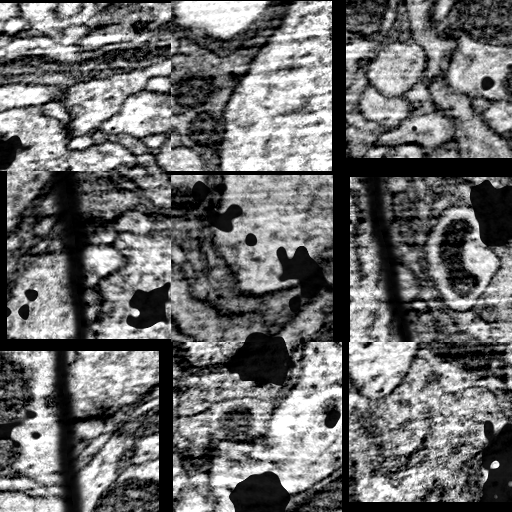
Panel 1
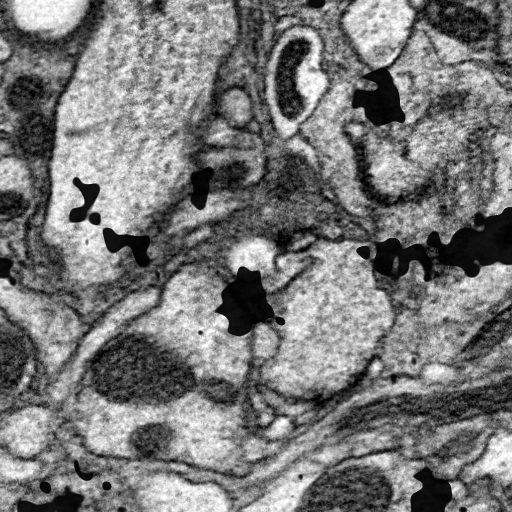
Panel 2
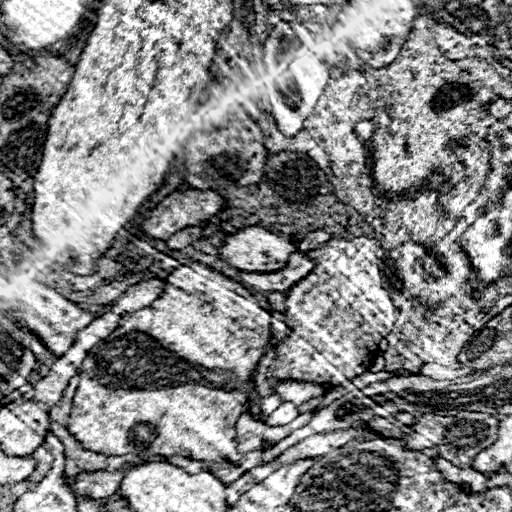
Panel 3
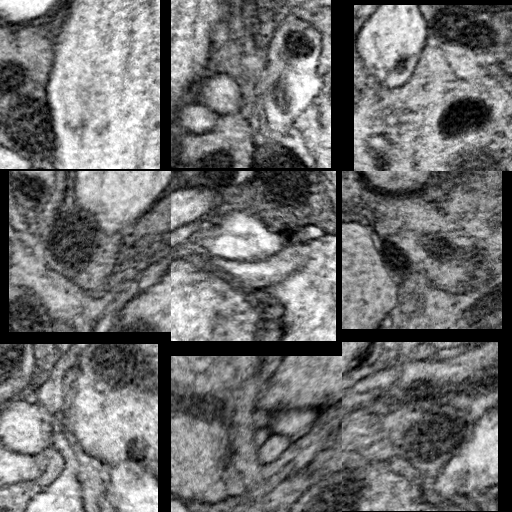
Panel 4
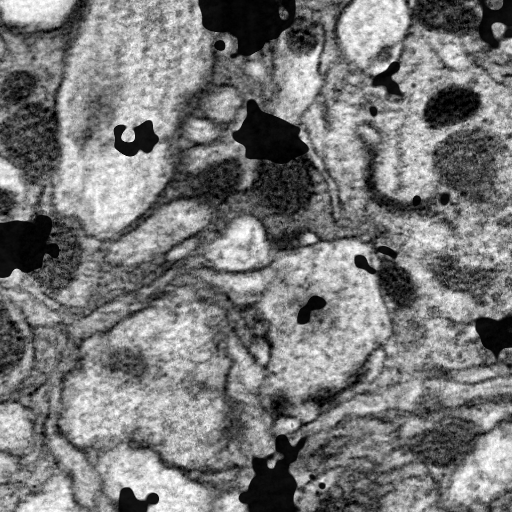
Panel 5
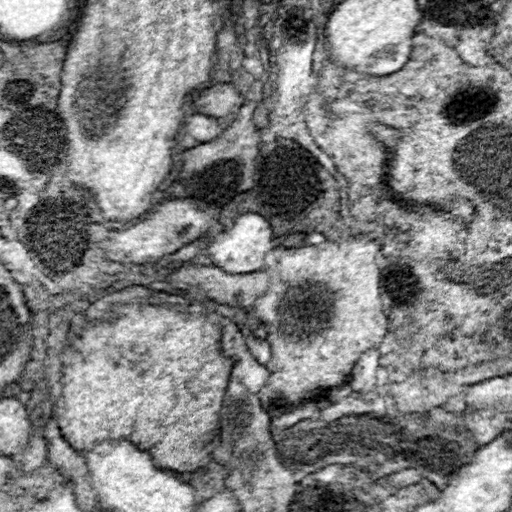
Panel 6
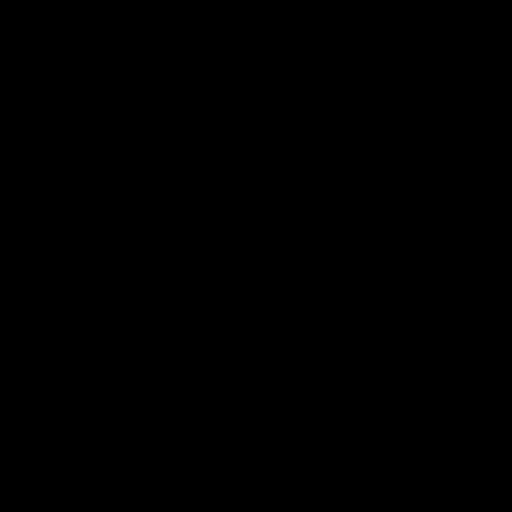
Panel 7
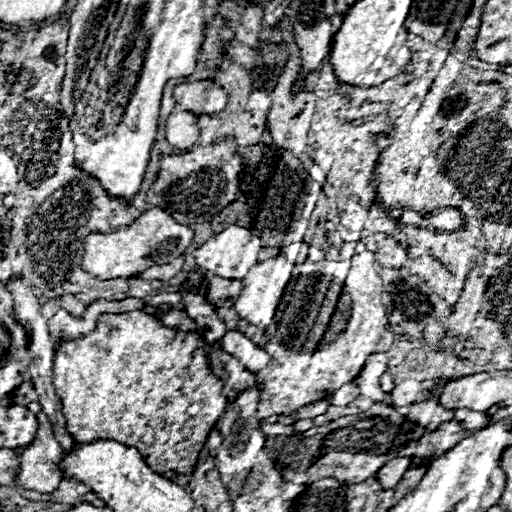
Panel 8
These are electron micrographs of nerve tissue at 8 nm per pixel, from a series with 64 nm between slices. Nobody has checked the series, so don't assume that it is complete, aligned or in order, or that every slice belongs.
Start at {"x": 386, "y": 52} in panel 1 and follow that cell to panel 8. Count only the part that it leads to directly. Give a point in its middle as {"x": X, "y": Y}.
{"x": 7, "y": 427}

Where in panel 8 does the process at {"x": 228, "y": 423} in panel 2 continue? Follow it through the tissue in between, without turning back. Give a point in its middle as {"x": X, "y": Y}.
{"x": 143, "y": 386}

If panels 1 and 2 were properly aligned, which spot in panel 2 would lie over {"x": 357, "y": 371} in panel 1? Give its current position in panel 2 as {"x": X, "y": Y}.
{"x": 362, "y": 41}

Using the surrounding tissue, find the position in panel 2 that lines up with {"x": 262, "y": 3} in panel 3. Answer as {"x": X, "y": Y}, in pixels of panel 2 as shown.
{"x": 270, "y": 11}

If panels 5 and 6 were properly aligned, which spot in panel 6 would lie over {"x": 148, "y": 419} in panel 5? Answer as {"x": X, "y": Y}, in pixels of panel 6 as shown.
{"x": 147, "y": 420}

